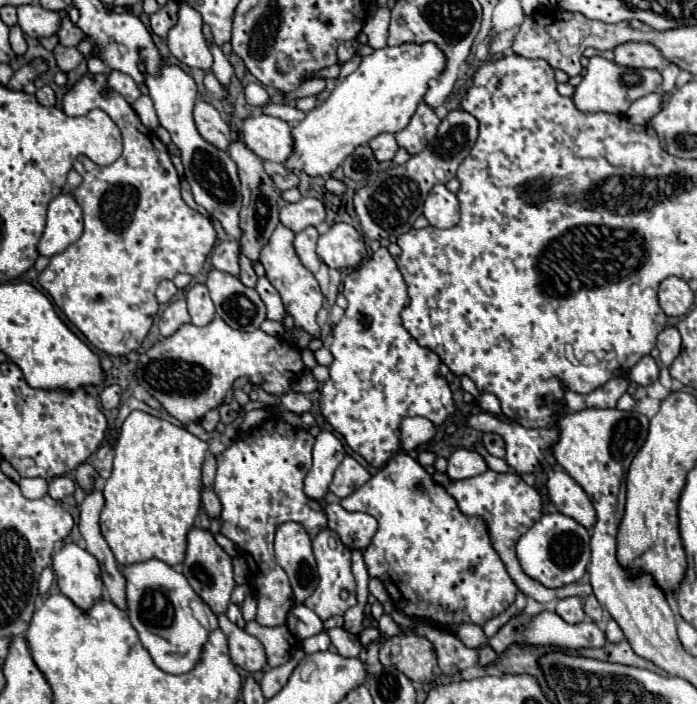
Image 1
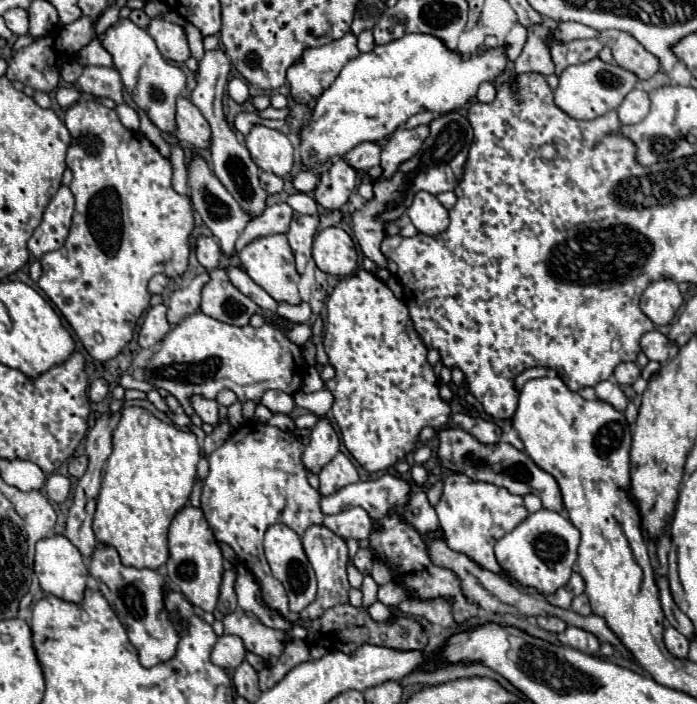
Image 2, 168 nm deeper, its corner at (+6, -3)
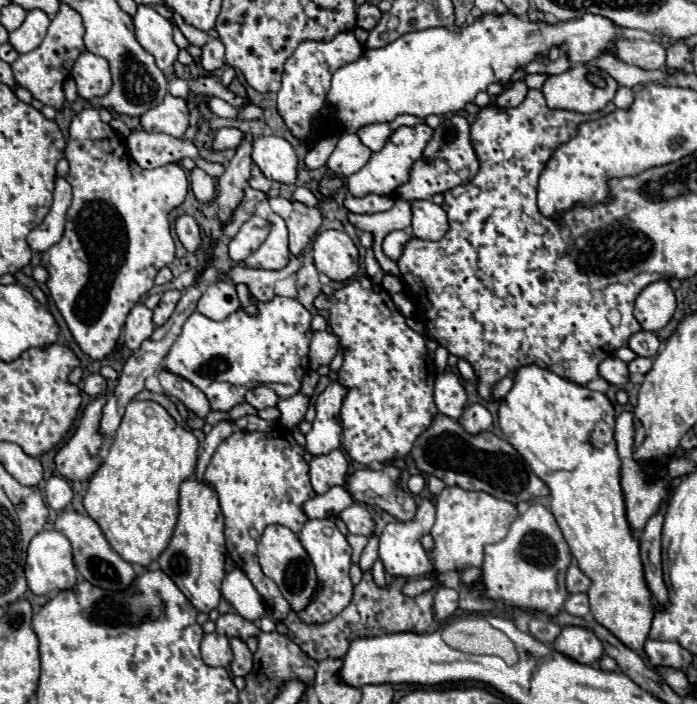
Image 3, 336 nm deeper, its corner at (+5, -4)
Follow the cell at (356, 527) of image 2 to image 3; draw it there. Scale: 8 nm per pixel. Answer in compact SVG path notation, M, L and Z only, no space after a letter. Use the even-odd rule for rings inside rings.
M352 503L348 509L344 509L344 511L340 513L340 517L342 517L342 521L346 523L348 533L352 533L352 535L366 535L366 537L368 537L368 535L374 531L372 515L370 515L370 511L368 511L364 505L360 505L360 503Z

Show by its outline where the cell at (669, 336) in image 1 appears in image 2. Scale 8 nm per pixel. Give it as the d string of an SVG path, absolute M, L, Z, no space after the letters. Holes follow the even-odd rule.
M653 330L653 332L647 332L641 338L641 350L647 354L649 360L655 360L655 362L663 364L663 362L669 360L671 344L669 344L665 334L661 334L659 330Z

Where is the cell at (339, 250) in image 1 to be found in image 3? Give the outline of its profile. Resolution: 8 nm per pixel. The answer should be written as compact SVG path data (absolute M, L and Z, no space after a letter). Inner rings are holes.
M322 231L312 243L314 265L332 281L348 281L358 271L358 249L344 231Z

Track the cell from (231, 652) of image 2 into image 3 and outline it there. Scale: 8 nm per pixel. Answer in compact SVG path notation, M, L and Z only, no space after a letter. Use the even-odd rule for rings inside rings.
M206 633L200 643L202 661L210 667L228 667L232 661L232 649L224 635L220 633Z

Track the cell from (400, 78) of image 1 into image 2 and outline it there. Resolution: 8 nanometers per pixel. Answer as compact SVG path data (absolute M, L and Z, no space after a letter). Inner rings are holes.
M405 34L399 40L393 40L383 46L375 46L373 52L361 54L355 60L347 62L339 72L335 82L319 96L317 106L311 112L311 118L299 128L299 154L301 162L307 168L317 168L327 164L333 156L345 156L351 148L363 142L375 142L387 138L407 122L409 116L431 110L433 114L447 114L451 110L461 108L471 96L477 94L479 84L493 80L499 72L503 72L507 56L503 48L487 50L477 58L461 60L457 52L445 48L445 44L429 34Z

